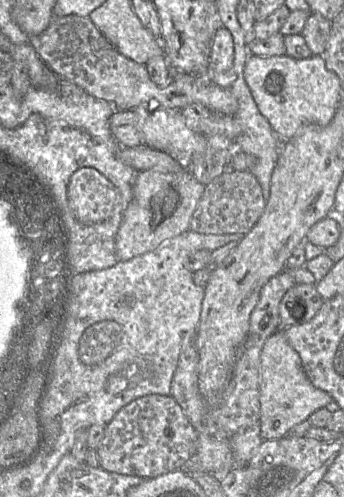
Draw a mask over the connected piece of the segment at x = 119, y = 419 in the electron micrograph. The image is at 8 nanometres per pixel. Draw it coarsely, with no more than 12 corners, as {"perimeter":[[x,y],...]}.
{"perimeter":[[141,397],[106,425],[100,467],[184,470],[197,435],[173,397]]}

